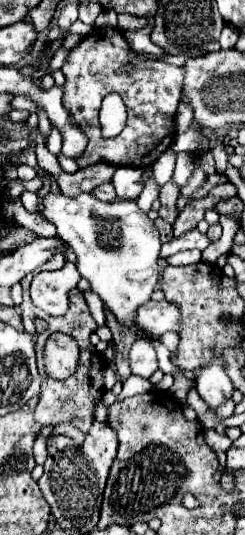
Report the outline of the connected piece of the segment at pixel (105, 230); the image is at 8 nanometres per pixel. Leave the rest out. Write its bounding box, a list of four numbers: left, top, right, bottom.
[36,191,160,337]

